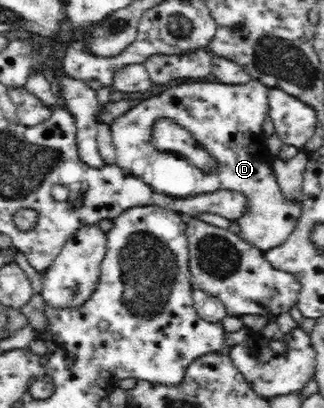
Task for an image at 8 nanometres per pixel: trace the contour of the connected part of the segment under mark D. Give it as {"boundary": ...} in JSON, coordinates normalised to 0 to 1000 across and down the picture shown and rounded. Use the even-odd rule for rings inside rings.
{"boundary":[[[778,194],[753,208],[571,199],[565,206],[522,213],[500,228],[472,233],[463,243],[435,245],[407,267],[395,267],[370,287],[358,287],[336,306],[355,360],[355,402],[407,431],[444,444],[481,473],[509,478],[525,473],[522,480],[546,488],[605,485],[627,475],[654,475],[688,466],[759,478],[769,485],[765,522],[725,542],[741,554],[741,574],[753,588],[769,591],[772,598],[812,618],[864,605],[923,551],[935,488],[929,483],[920,488],[880,483],[843,414],[858,380],[840,380],[821,363],[824,336],[809,316],[809,301],[830,275],[827,221],[827,211]],[[494,292],[528,292],[534,301],[565,309],[565,316],[590,331],[608,355],[642,363],[667,380],[679,392],[676,419],[630,424],[623,414],[611,414],[574,392],[556,373],[494,370],[478,363],[466,350],[469,316]]]}

